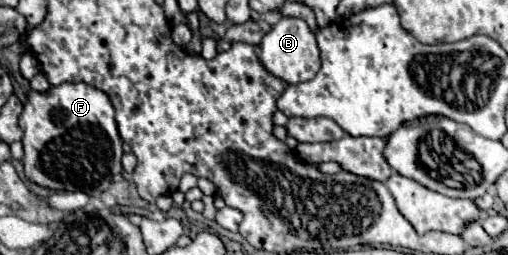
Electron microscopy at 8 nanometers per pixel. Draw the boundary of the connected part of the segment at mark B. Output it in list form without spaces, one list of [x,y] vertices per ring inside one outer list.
[[[281,17],[271,27],[271,31],[263,37],[259,49],[261,49],[259,59],[265,65],[265,69],[287,83],[309,81],[321,69],[321,57],[319,57],[315,31],[311,31],[309,25],[299,17]]]

